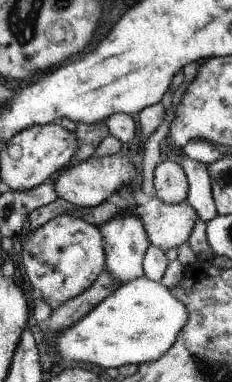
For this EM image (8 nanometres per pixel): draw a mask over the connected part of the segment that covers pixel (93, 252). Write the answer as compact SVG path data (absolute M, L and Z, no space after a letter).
M71 213L58 215L34 233L25 231L20 240L24 274L34 288L34 293L46 301L52 310L88 290L105 270L101 230L80 216Z

